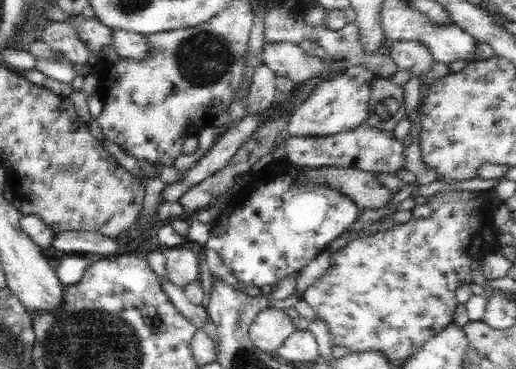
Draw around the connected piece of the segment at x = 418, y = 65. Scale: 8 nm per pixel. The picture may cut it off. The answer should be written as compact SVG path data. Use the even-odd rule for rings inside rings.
M392 41L389 56L401 70L408 69L415 76L426 75L431 70L433 57L419 41Z

